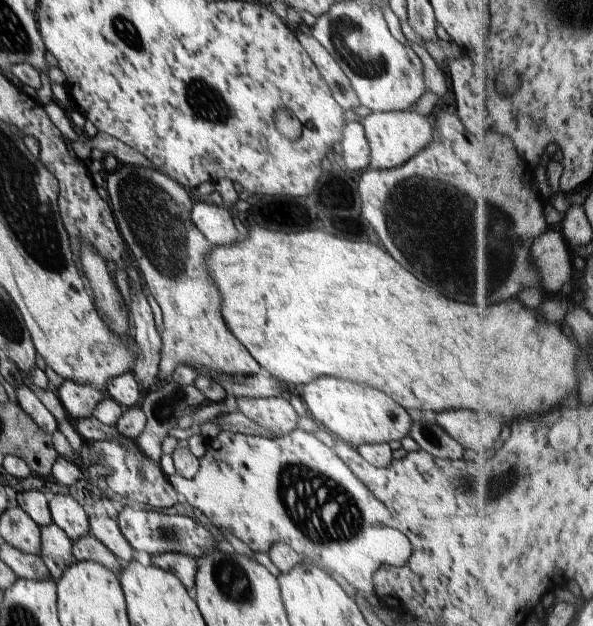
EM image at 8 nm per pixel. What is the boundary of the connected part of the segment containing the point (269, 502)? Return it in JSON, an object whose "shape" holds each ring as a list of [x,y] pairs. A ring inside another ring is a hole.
{"shape":[[[296,428],[283,437],[263,437],[244,433],[231,433],[230,431],[220,431],[216,438],[205,439],[205,448],[206,453],[199,458],[199,469],[194,475],[194,478],[187,479],[178,474],[167,475],[166,477],[169,483],[176,489],[181,500],[188,502],[192,508],[202,510],[204,516],[210,520],[214,527],[232,532],[236,538],[240,538],[253,552],[268,552],[269,548],[272,547],[274,543],[289,544],[302,556],[303,560],[308,558],[329,574],[337,572],[344,576],[360,594],[364,594],[370,604],[376,601],[376,597],[373,595],[374,573],[383,564],[401,567],[405,565],[410,556],[412,556],[412,544],[410,540],[407,539],[407,536],[397,529],[390,528],[390,526],[382,526],[382,514],[384,514],[384,510],[386,510],[386,505],[382,504],[376,496],[372,496],[372,494],[368,492],[368,488],[364,486],[364,483],[351,471],[351,468],[334,452],[334,450],[326,446],[324,442],[320,441],[312,433]]]}

